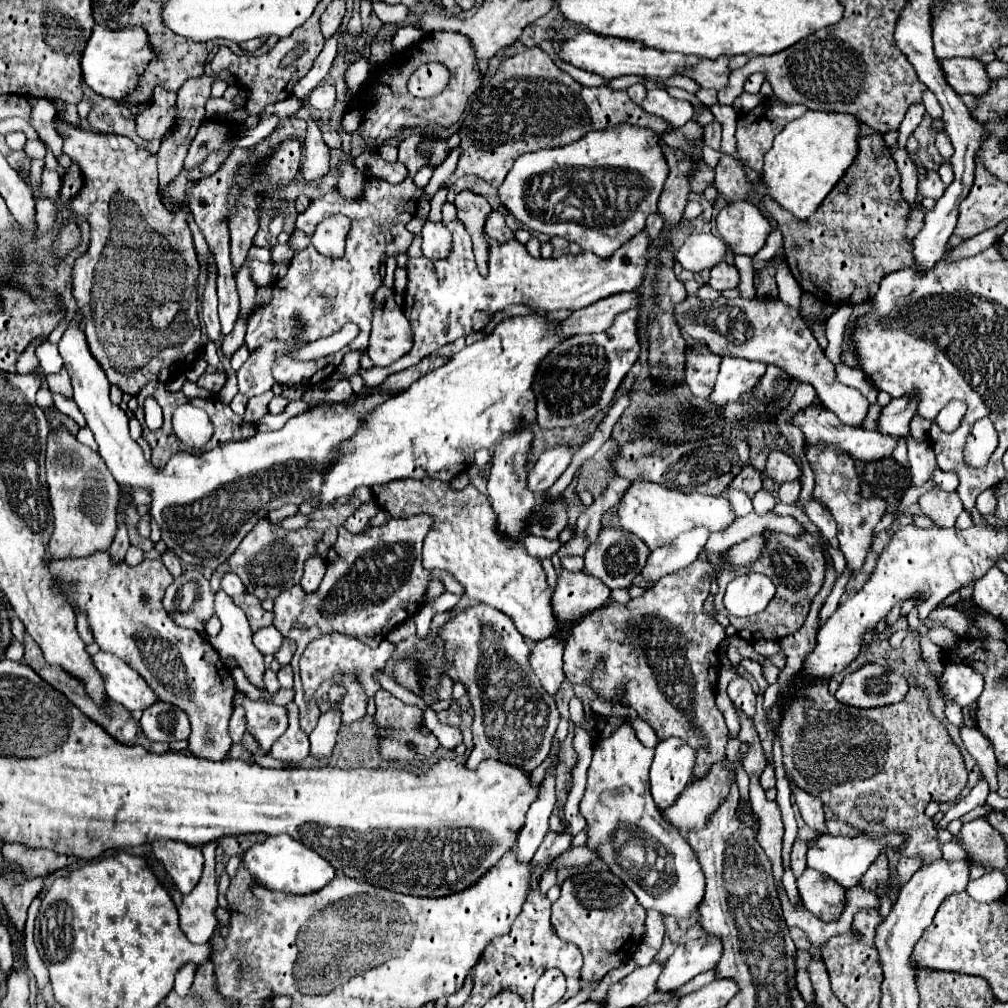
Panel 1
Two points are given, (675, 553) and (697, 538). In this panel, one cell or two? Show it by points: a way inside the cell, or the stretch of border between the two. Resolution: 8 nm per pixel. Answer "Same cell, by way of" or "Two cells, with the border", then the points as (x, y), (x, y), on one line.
Same cell, by way of (686, 549)

